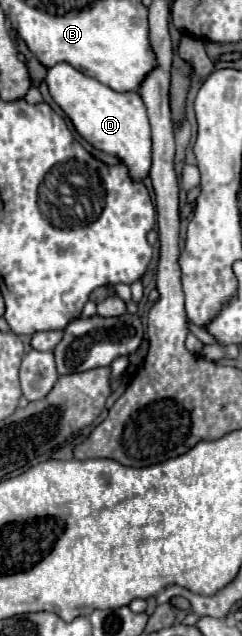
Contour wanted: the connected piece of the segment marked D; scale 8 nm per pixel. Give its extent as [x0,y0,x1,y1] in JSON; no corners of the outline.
[47,63,151,181]

